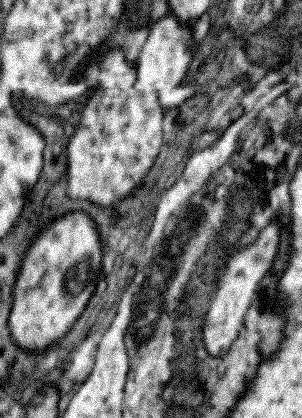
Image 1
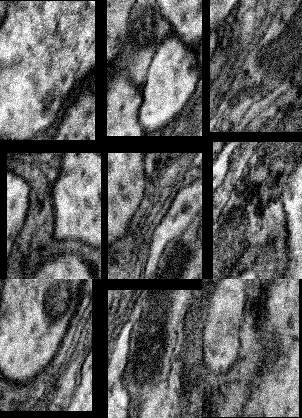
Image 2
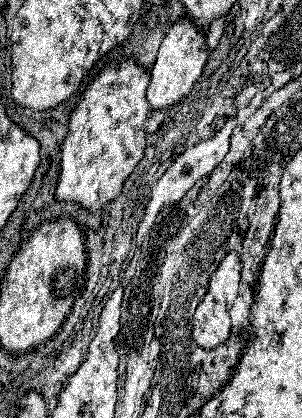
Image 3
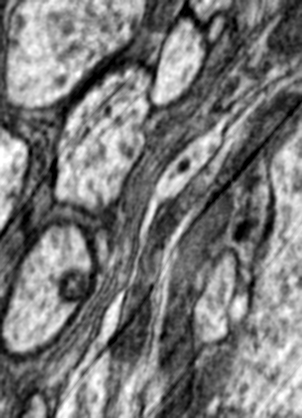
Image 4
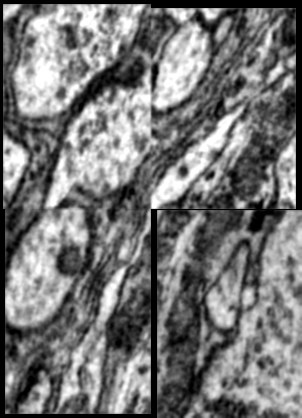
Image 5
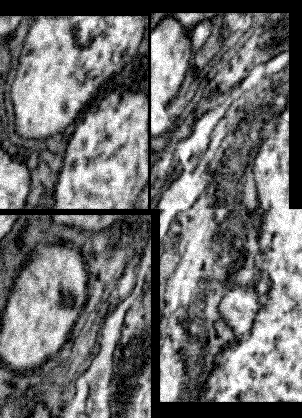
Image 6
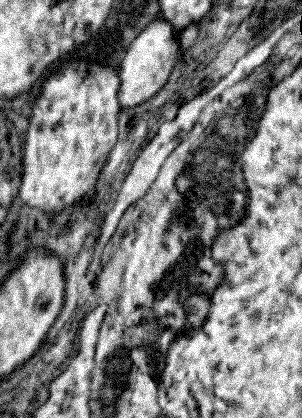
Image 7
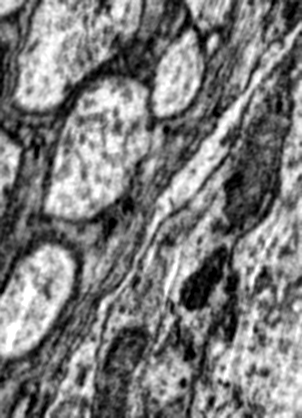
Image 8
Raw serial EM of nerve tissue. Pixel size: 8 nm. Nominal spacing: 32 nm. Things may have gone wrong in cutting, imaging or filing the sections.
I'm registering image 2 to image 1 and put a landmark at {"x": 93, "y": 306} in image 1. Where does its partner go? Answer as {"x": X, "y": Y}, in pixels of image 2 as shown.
{"x": 76, "y": 326}

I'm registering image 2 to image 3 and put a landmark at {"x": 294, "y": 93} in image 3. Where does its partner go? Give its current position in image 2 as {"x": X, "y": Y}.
{"x": 292, "y": 98}

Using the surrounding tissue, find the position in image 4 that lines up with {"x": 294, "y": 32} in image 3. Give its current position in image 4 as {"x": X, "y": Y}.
{"x": 295, "y": 29}

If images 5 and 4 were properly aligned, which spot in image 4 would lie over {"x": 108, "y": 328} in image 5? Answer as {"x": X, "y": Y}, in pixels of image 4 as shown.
{"x": 110, "y": 344}

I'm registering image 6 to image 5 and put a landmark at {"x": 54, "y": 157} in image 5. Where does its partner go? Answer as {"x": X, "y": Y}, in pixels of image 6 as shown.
{"x": 57, "y": 175}

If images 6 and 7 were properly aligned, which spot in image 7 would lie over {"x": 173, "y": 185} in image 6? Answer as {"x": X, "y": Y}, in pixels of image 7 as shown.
{"x": 145, "y": 148}

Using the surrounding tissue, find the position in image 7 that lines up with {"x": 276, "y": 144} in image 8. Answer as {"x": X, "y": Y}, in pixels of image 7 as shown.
{"x": 237, "y": 147}

